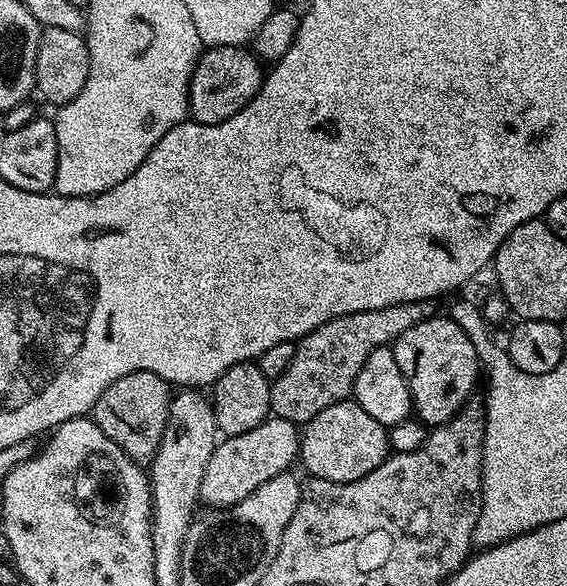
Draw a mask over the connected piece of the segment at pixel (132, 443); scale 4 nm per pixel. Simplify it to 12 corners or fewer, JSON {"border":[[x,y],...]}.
{"border":[[151,371],[115,379],[91,419],[133,461],[152,462],[171,386]]}

